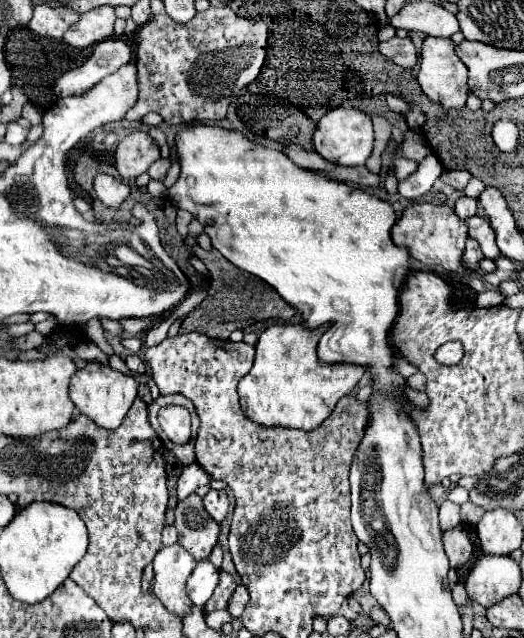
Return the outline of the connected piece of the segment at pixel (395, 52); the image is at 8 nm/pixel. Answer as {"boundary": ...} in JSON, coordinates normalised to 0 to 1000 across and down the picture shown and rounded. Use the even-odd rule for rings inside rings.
{"boundary":[[[748,58],[737,67],[725,67],[725,83],[744,92],[748,99],[763,102],[767,108],[790,108],[798,99],[798,83],[790,67],[782,64],[782,58],[763,61],[763,58]]]}

